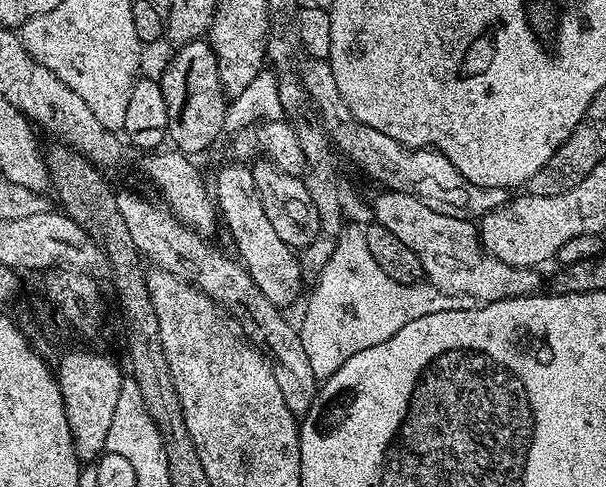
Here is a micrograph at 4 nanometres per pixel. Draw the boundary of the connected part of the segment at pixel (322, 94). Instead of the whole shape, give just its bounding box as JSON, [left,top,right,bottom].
[298,58,508,221]

